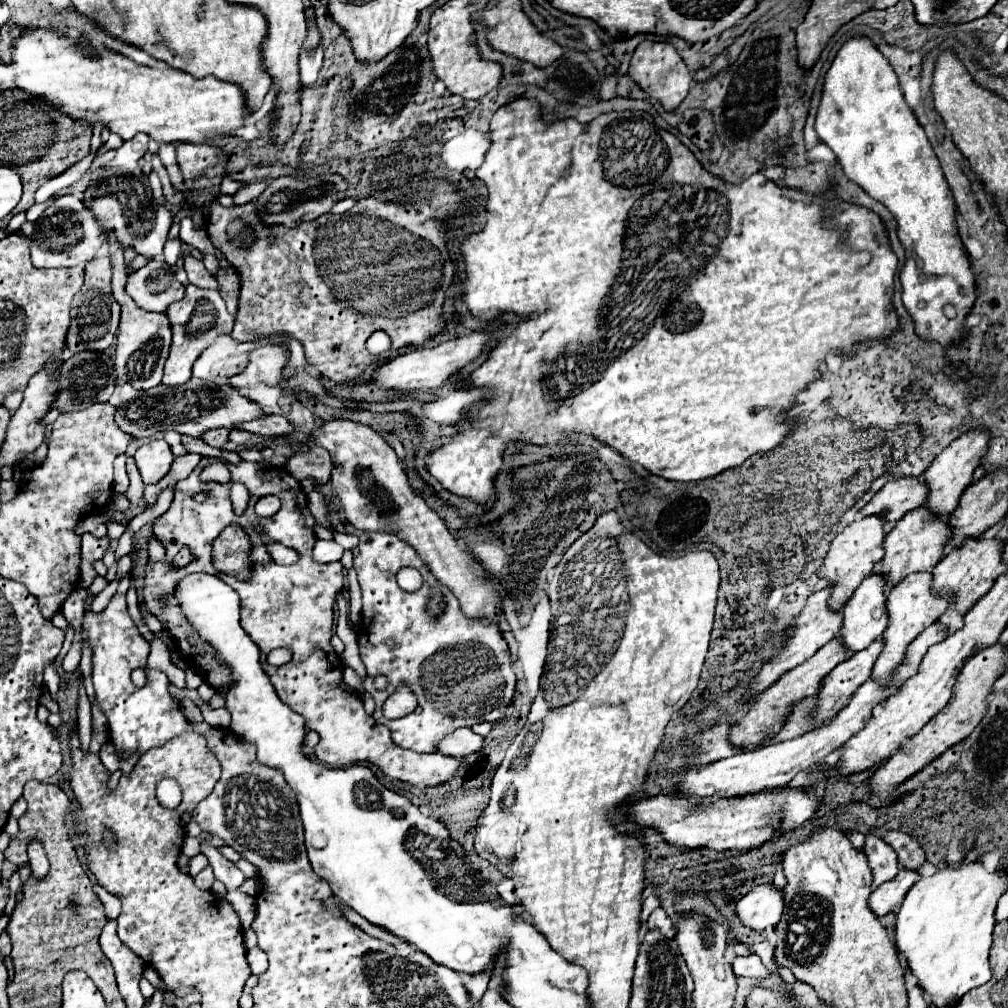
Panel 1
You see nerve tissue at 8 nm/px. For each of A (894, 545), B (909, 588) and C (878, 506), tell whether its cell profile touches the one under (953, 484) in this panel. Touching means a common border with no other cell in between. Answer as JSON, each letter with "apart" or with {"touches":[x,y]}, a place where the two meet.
{"A":{"touches":[933,513]},"B":"apart","C":{"touches":[927,486]}}

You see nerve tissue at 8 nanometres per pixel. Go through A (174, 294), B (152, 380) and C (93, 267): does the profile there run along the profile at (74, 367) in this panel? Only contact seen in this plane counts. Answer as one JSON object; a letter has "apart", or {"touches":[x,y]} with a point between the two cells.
{"A":"apart","B":{"touches":[114,365]},"C":{"touches":[89,350]}}

